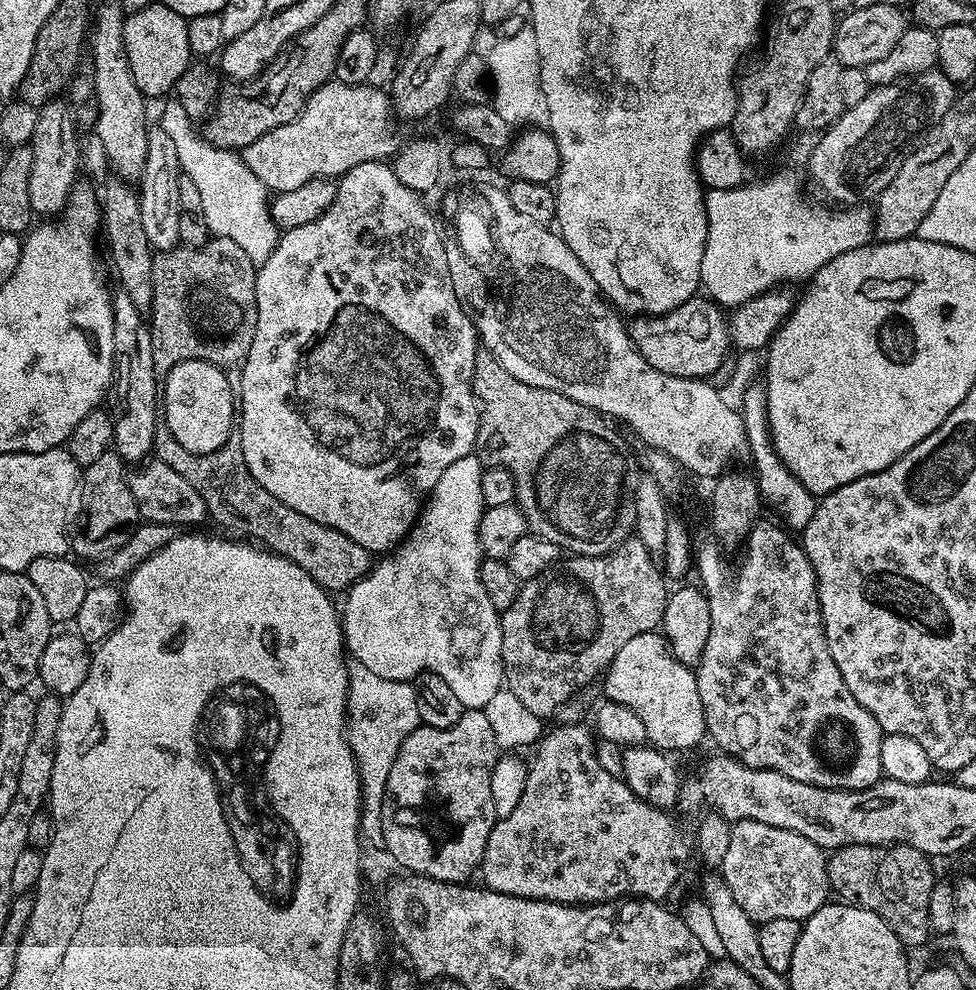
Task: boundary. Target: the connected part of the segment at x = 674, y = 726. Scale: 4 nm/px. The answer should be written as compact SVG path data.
M659 631L638 634L638 638L630 638L626 646L614 654L606 671L603 673L604 696L607 699L618 702L618 706L626 706L634 710L646 726L648 744L651 747L659 748L669 754L684 752L692 748L700 739L705 739L706 729L704 726L704 711L702 710L702 698L698 698L698 682L695 671L689 665L678 662L670 650L667 640Z

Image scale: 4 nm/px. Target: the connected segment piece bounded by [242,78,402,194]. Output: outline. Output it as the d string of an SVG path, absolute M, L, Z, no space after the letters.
M333 78L310 97L306 106L302 106L302 110L293 120L286 122L286 126L278 126L262 134L258 142L250 142L250 146L243 148L244 165L252 171L254 178L258 178L258 182L264 184L269 193L295 190L312 179L339 178L354 166L362 166L362 162L387 161L395 157L402 144L402 139L396 133L396 124L398 120L393 113L389 93L383 87L372 87L368 83L346 85Z

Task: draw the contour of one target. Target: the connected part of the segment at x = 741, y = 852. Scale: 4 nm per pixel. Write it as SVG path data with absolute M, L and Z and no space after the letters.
M737 820L731 825L730 846L726 858L718 866L734 902L746 910L757 925L774 918L808 920L824 904L829 903L828 856L810 838L802 838L794 830L766 826L766 822Z

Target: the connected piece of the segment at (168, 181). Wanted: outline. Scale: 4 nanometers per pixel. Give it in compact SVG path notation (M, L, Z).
M158 126L151 127L147 136L146 164L138 181L142 226L153 251L168 251L179 245L180 188L182 173L170 134Z

